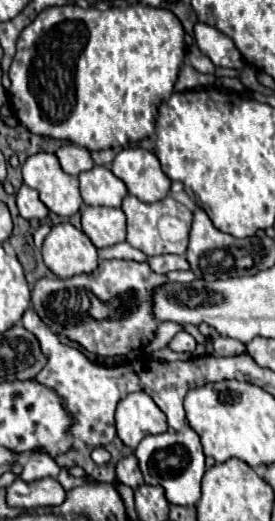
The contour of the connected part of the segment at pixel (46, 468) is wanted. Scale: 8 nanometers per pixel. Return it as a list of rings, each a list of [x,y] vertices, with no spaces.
[[[32,453],[24,461],[24,471],[20,479],[30,483],[36,479],[44,479],[44,477],[56,477],[58,473],[60,473],[60,467],[48,453]]]

